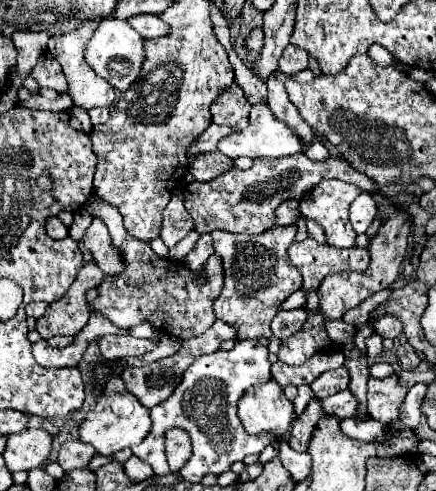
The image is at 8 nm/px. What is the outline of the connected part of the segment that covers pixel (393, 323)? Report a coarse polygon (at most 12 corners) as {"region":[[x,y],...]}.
{"region":[[394,315],[370,321],[372,329],[396,339],[402,333],[402,321]]}

